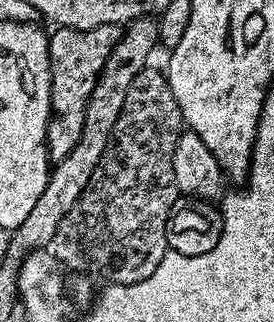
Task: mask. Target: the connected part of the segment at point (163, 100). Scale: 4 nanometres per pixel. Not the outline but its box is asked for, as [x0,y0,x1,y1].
[49,64,183,286]

